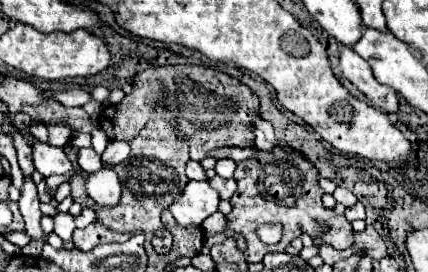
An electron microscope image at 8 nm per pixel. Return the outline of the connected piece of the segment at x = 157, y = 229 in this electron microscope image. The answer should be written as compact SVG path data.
M156 116L152 118L142 130L140 134L130 142L130 156L128 160L116 164L116 168L112 168L122 184L122 196L120 196L120 204L112 206L112 208L96 208L96 204L90 204L92 198L88 196L88 192L84 192L84 176L72 176L72 198L74 202L82 204L82 206L92 206L98 214L98 222L102 222L104 226L112 228L114 232L132 232L132 234L152 234L152 246L158 254L166 254L172 248L172 234L164 228L164 224L160 222L160 214L174 202L180 198L180 194L184 192L186 184L188 184L188 176L186 176L186 162L188 162L188 148L186 144L182 144L174 130L168 124L166 116Z

